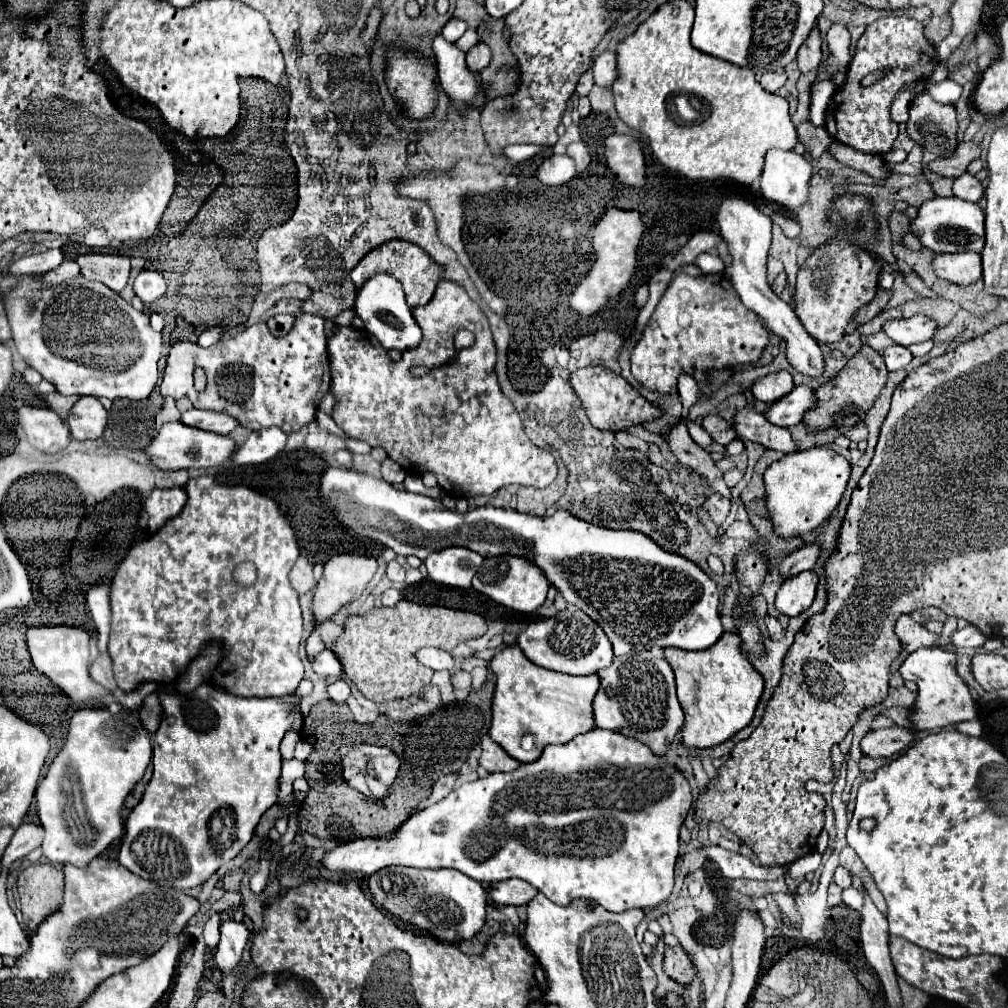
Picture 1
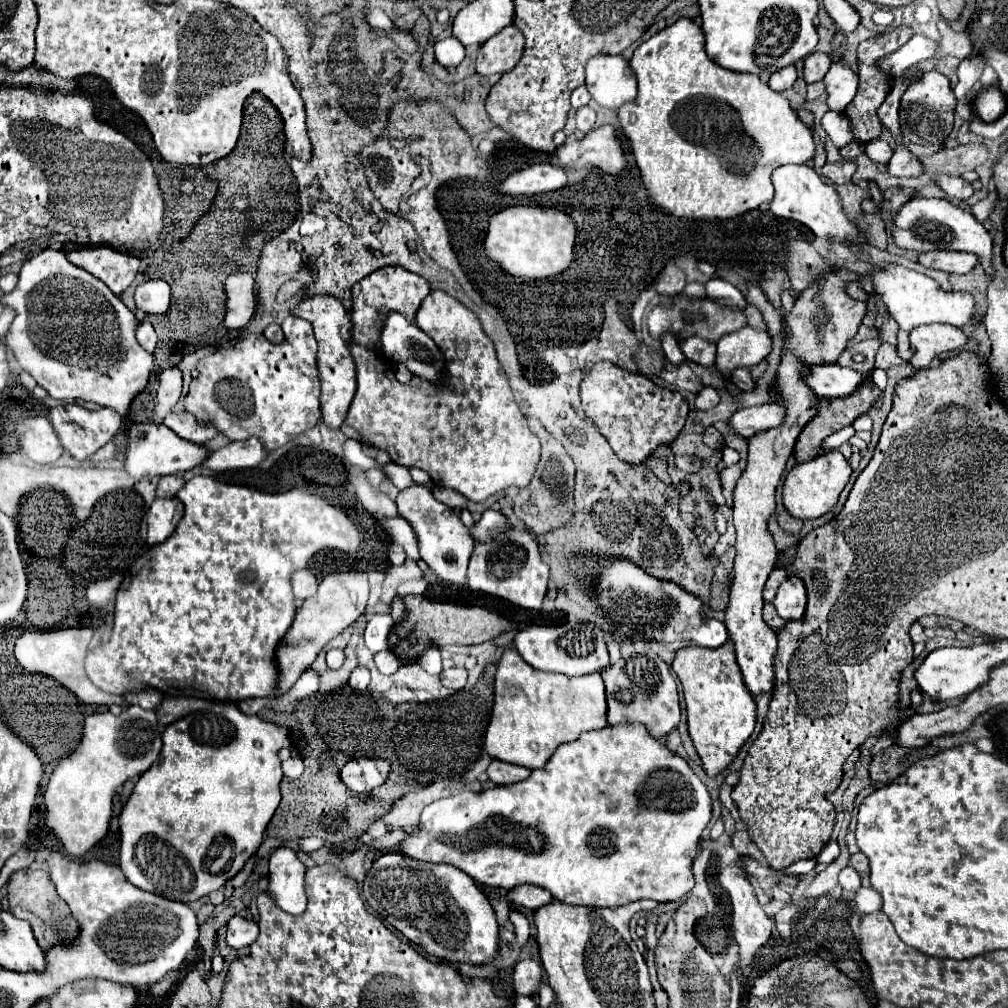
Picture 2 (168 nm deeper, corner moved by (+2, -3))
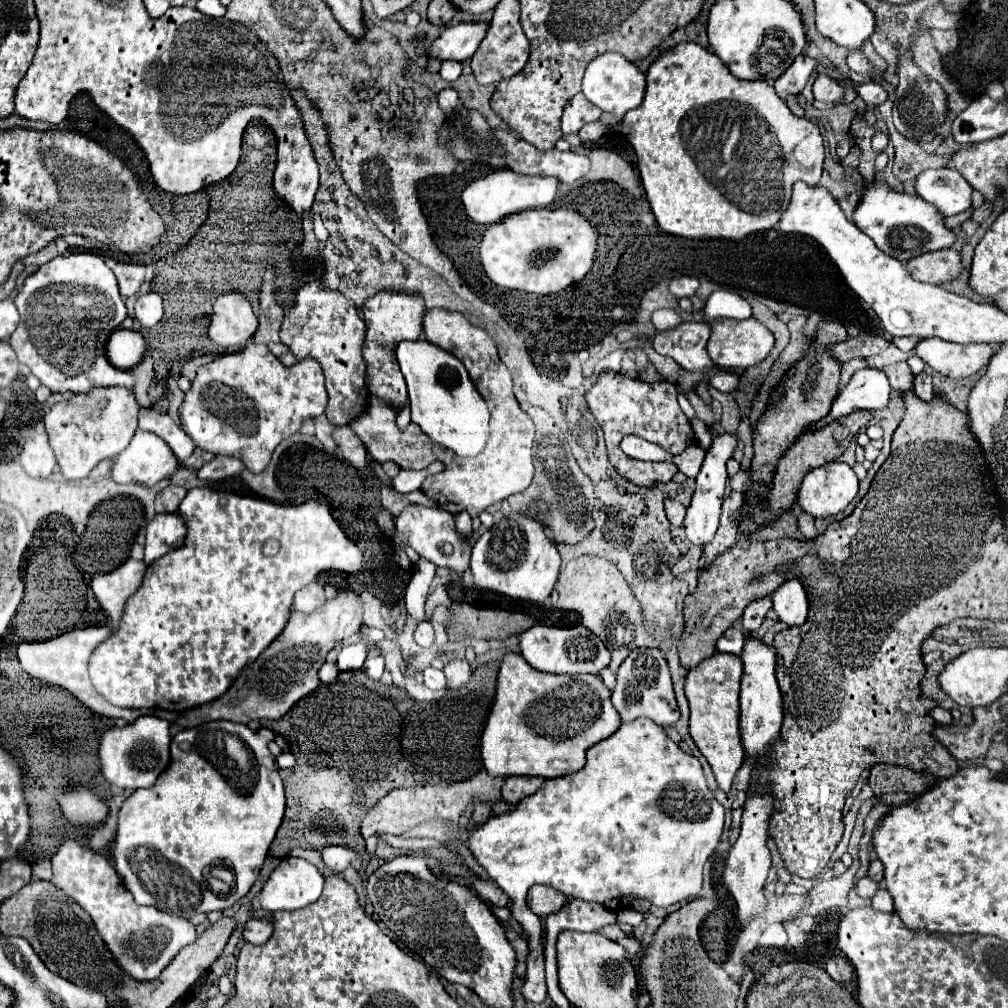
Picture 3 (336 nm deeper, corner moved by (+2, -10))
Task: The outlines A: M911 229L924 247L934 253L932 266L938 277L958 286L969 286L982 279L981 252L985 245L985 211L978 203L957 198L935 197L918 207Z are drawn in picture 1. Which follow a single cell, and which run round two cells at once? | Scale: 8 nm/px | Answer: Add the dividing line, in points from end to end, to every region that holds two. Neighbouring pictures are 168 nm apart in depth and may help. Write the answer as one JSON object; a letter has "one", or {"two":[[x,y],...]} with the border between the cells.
{"A":{"two":[[980,253],[967,250],[951,253],[936,252],[934,254]]}}

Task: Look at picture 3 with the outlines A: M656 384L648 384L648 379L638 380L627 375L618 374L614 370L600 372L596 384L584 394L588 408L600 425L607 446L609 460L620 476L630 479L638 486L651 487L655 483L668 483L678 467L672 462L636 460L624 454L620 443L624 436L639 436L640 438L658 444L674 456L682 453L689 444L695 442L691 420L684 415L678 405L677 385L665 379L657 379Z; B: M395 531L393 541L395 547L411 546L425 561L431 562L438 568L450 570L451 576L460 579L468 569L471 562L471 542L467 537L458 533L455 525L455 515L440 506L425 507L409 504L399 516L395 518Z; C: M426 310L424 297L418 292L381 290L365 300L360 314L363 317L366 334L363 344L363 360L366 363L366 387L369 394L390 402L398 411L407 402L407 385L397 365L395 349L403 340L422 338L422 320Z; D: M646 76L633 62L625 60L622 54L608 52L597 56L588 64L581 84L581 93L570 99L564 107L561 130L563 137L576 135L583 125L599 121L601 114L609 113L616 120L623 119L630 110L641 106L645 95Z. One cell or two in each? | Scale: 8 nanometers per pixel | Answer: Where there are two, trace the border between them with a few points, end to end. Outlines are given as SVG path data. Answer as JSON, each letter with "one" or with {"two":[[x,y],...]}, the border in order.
{"A":"one","B":"one","C":"one","D":{"two":[[581,92],[592,103],[603,112]]}}

